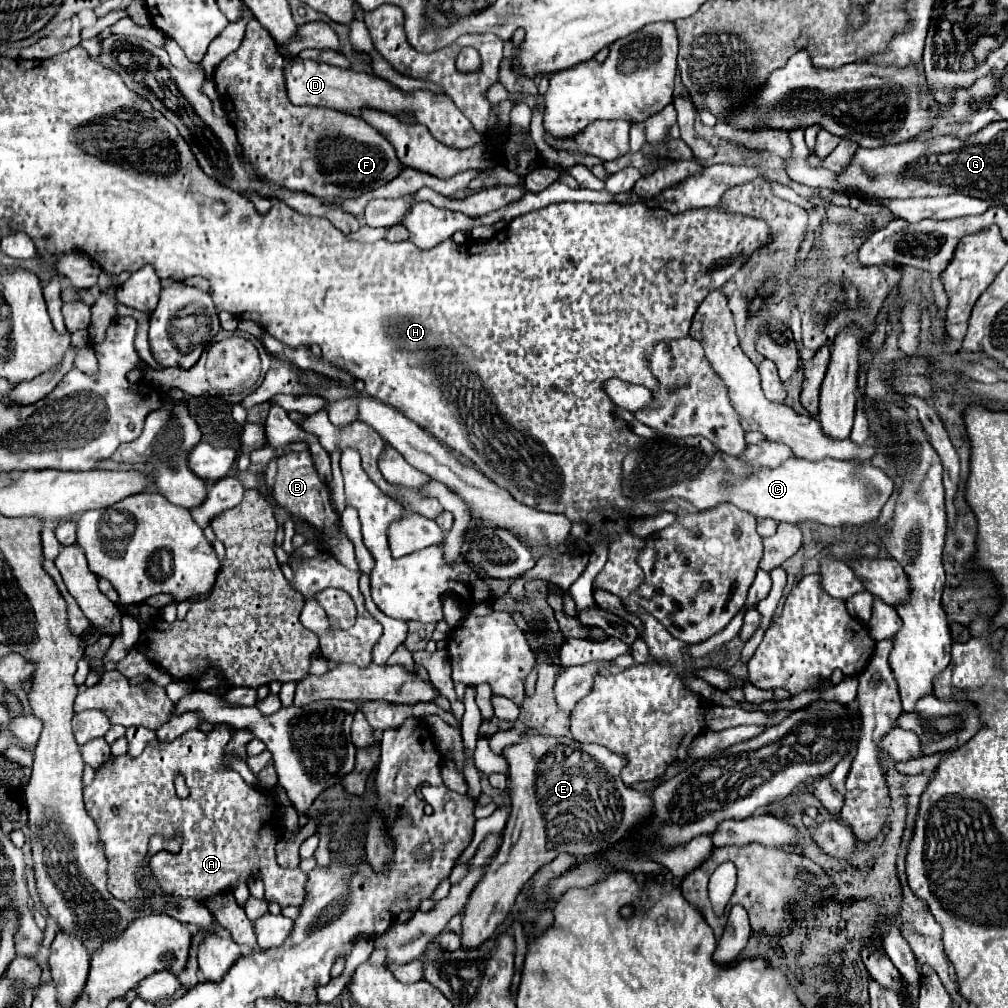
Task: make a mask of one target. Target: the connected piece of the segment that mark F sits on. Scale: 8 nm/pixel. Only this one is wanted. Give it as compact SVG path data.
M256 18L250 20L240 48L228 54L216 66L214 82L216 82L222 108L238 132L238 142L244 148L244 156L252 162L260 178L264 178L266 182L276 182L290 190L308 192L312 196L334 202L334 200L358 198L364 192L384 186L386 182L394 180L404 168L396 156L394 146L362 118L342 114L330 108L294 106L288 100L286 88L284 88L284 58L276 52L274 40L264 30L264 26L256 22Z

